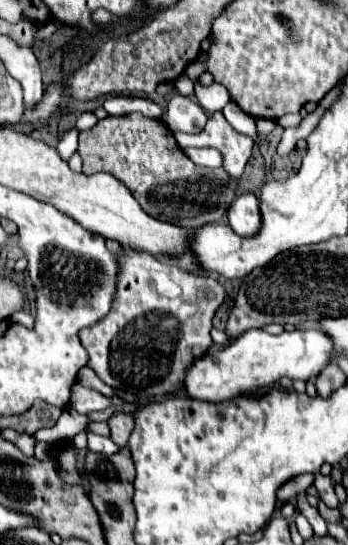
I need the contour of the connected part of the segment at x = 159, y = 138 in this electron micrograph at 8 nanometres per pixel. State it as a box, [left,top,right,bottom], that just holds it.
[79,114,239,230]

